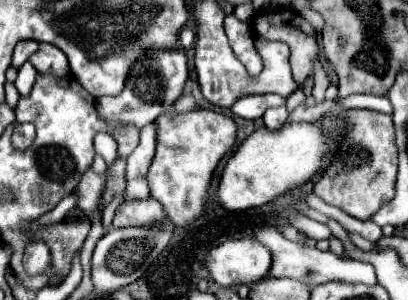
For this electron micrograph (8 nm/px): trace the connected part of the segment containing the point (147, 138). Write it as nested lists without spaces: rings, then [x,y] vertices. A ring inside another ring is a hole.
[[[148,123],[142,129],[140,143],[127,158],[126,191],[128,199],[148,199],[150,190],[147,182],[148,167],[152,165],[156,153],[156,123]]]

